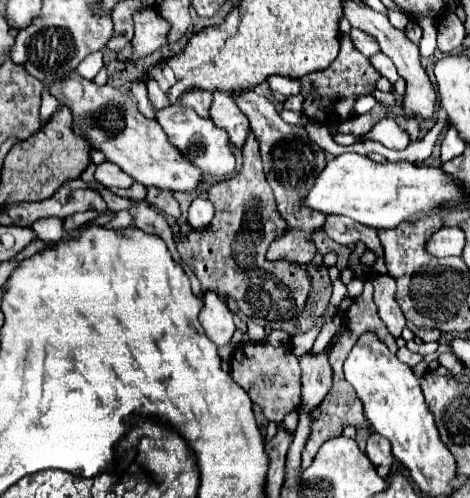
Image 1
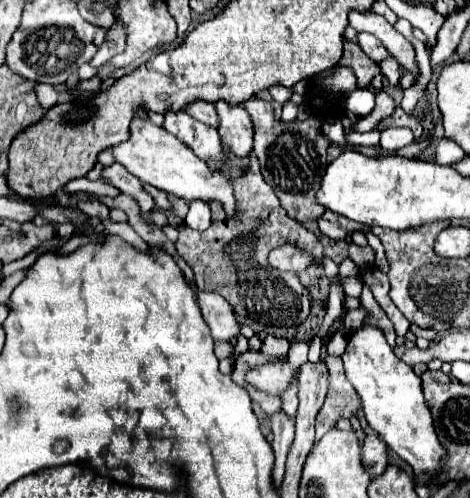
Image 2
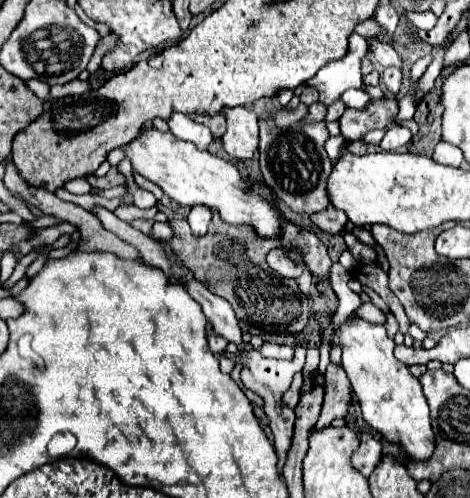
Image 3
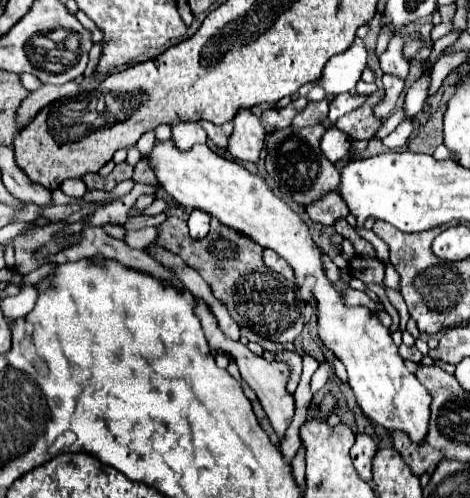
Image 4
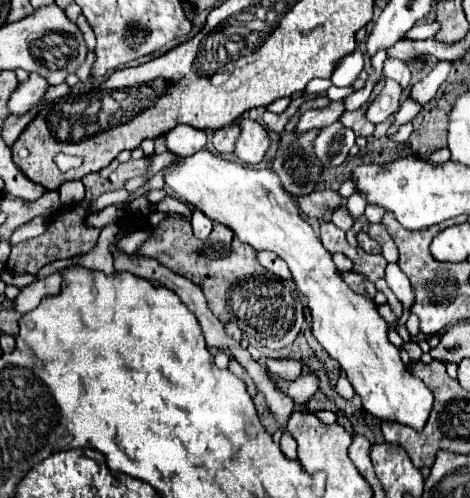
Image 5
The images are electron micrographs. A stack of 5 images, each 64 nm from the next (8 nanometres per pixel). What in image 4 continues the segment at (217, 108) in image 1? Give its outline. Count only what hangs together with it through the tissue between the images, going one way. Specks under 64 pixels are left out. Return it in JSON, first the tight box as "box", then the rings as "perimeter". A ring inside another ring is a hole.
{"box":[228,110,266,162],"perimeter":[[[240,110],[234,118],[234,134],[230,136],[228,152],[242,162],[258,162],[264,150],[264,136],[266,128],[262,122],[250,110]]]}

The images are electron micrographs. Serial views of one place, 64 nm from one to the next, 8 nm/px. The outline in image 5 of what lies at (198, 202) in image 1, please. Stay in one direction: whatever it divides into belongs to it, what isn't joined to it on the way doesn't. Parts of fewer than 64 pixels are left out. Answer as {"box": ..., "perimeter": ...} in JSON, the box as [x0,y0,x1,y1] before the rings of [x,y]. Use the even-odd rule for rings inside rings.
{"box":[192,210,212,238],"perimeter":[[[196,210],[192,214],[192,228],[194,228],[196,238],[206,238],[212,232],[212,220],[208,216],[204,216],[200,210]]]}

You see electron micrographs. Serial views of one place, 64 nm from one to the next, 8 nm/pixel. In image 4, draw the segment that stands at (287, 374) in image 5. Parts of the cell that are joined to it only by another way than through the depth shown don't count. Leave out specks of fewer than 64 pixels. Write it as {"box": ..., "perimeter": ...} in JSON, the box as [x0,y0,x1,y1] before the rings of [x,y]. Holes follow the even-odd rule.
{"box":[264,350,302,394],"perimeter":[[[282,350],[282,352],[264,352],[264,356],[268,362],[276,360],[276,362],[284,362],[290,366],[290,380],[286,384],[286,390],[290,394],[294,394],[298,382],[300,382],[300,374],[302,374],[302,358],[296,354],[296,352],[288,352],[288,350]]]}

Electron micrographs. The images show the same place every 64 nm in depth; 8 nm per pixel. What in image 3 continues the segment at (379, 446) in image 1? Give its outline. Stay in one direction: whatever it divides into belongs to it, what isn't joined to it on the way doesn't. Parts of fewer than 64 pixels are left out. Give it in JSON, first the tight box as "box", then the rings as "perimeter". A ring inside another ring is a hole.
{"box":[352,432,382,478],"perimeter":[[[362,432],[360,434],[360,446],[352,454],[352,466],[364,478],[368,478],[372,474],[372,470],[378,466],[380,458],[382,458],[382,444],[380,444],[380,440],[376,440],[370,432]]]}

